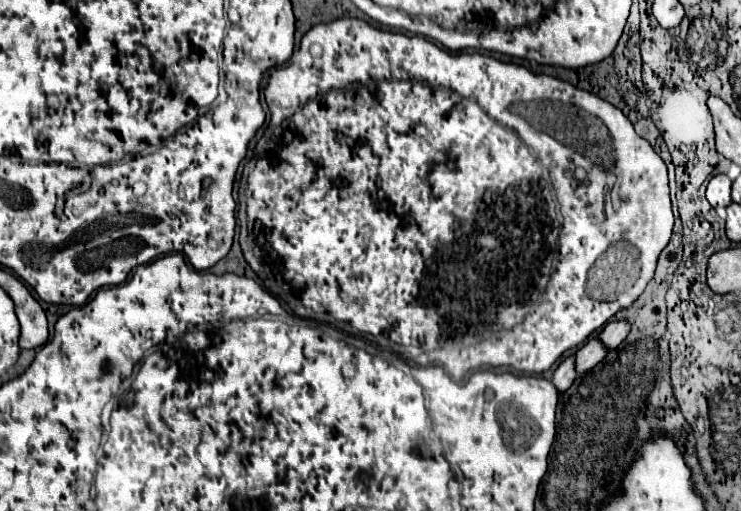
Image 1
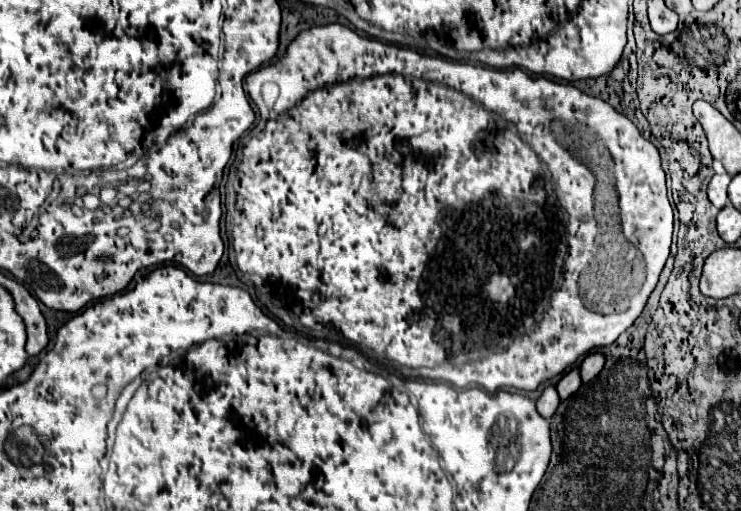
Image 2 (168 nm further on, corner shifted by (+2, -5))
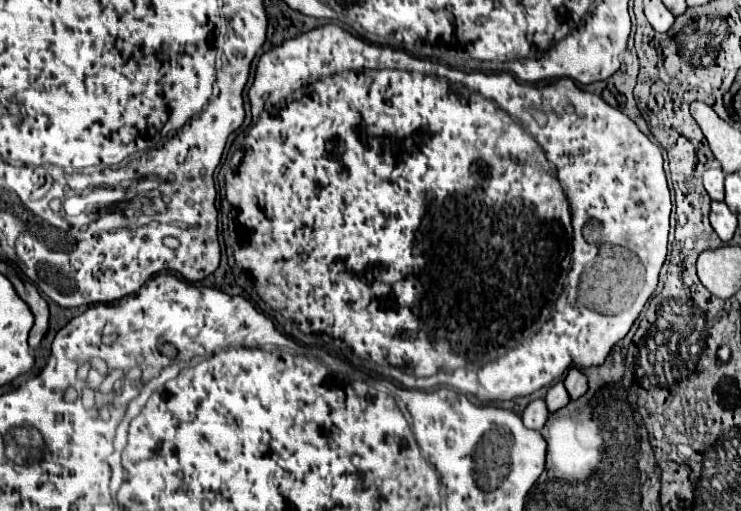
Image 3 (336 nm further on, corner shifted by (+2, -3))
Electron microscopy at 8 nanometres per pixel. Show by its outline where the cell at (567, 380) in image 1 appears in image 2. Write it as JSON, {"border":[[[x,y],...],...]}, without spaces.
{"border":[[[547,386],[541,394],[541,398],[537,400],[537,412],[549,420],[555,414],[557,406],[559,406],[559,396],[557,396],[555,386]]]}

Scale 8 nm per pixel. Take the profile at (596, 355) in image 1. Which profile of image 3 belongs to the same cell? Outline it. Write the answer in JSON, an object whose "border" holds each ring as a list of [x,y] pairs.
{"border":[[[563,380],[553,384],[545,396],[545,402],[547,402],[547,408],[549,412],[557,412],[559,408],[563,408],[567,402],[569,402],[569,392],[565,390],[565,384]]]}

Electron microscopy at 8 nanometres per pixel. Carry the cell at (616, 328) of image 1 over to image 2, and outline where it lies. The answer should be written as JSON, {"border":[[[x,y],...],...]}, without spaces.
{"border":[[[589,354],[589,356],[585,356],[585,358],[583,358],[583,362],[579,364],[581,382],[585,384],[585,382],[593,380],[593,378],[595,378],[595,376],[601,372],[603,364],[605,364],[605,358],[603,358],[603,354]]]}

